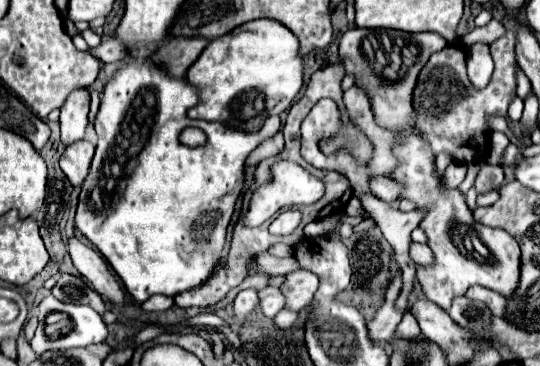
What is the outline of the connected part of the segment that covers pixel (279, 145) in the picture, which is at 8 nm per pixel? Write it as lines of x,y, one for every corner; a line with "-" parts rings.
276,132
272,138
264,140
264,142
262,142
262,144
248,156
248,160
246,160
246,168
248,168
248,166
256,166
256,164
262,162
264,158
270,158
270,156
280,154
282,148
284,148
284,136
282,136
282,132

